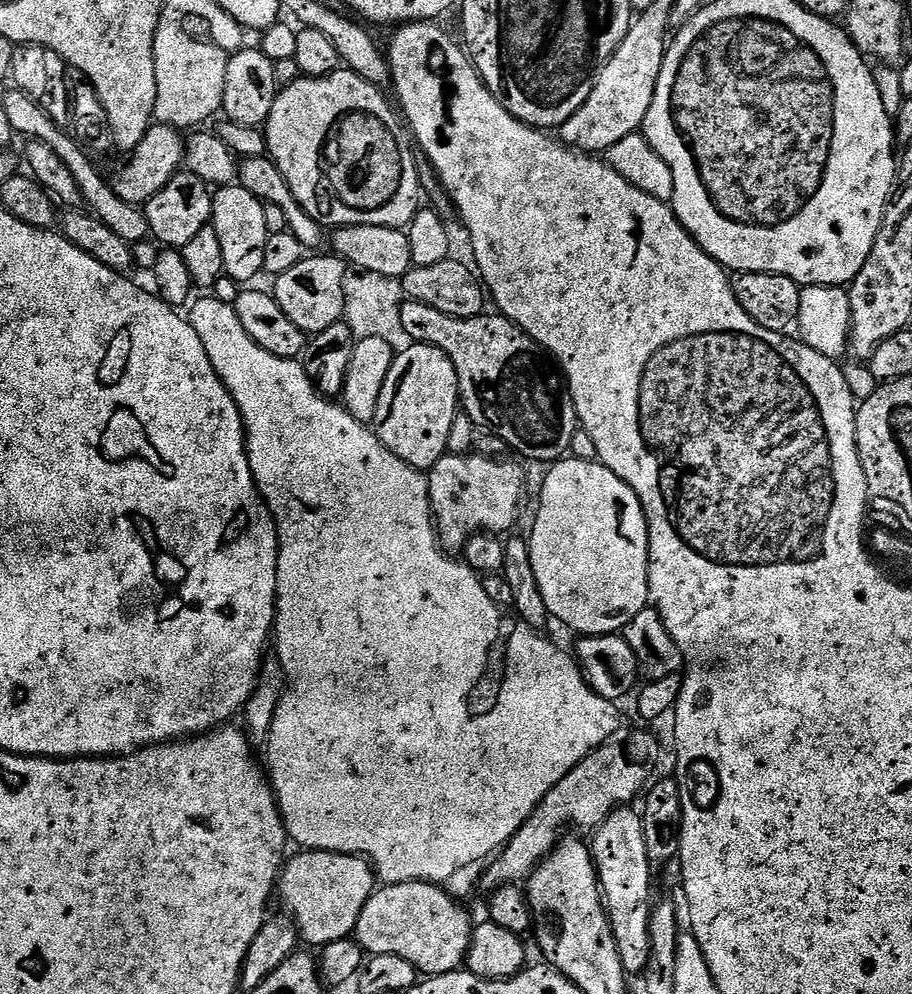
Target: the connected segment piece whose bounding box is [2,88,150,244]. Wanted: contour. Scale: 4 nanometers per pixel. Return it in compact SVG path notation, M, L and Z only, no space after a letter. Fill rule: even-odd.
M10 88L10 91L3 93L2 99L12 130L17 135L24 134L27 139L41 141L44 145L49 146L58 158L62 158L70 170L75 184L79 187L81 199L93 215L105 222L110 230L114 230L120 238L128 243L133 244L149 237L149 224L143 211L137 205L126 203L114 194L111 183L106 178L104 180L93 162L88 158L89 153L76 140L66 135L36 102L17 88Z

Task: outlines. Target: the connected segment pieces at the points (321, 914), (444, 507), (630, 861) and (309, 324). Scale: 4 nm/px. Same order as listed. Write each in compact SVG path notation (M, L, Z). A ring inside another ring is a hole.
M297 851L297 856L285 863L278 881L278 900L296 921L296 930L301 941L323 946L330 942L349 939L356 931L358 914L378 887L378 877L371 864L363 856L347 856L341 852Z
M446 454L433 468L427 469L428 497L432 522L436 525L436 535L440 547L449 554L456 554L464 544L477 532L505 534L516 524L520 516L520 495L525 495L525 478L523 467L515 459L484 457L475 454Z
M635 807L615 808L591 833L590 851L596 863L596 878L600 882L600 895L604 901L604 912L608 915L610 930L614 934L614 946L622 958L622 966L629 977L639 977L650 958L650 918L653 901L648 901L652 894L652 872L654 866L648 861L645 845L645 831L642 830L642 816Z
M320 254L311 255L311 256L314 256L312 258L311 256L306 256L305 258L303 258L303 260L300 260L298 263L296 263L294 267L291 267L290 270L286 270L280 276L275 277L275 280L274 280L274 283L276 283L276 288L274 287L274 295L276 297L276 301L278 302L278 306L282 306L282 310L286 310L286 318L290 318L290 320L294 322L294 324L298 326L299 329L302 329L302 331L304 331L305 334L309 334L312 336L320 333L322 330L326 330L326 328L329 326L339 323L343 319L344 308L345 308L343 282L348 272L347 261L344 261L340 257L334 254L327 254L328 256L316 256L316 255L320 255Z

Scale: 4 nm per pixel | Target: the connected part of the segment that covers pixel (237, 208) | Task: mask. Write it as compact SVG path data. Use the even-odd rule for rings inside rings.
M239 182L217 187L212 194L211 228L218 234L222 246L224 275L235 280L240 286L247 285L256 275L264 272L266 242L270 235L268 216L264 213L265 201L260 200Z

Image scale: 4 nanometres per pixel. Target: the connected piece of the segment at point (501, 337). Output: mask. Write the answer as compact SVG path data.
M405 299L401 306L401 327L406 334L418 344L432 344L438 350L442 350L446 354L446 358L450 358L450 362L454 362L454 370L458 374L458 386L460 387L460 402L462 405L463 415L471 418L473 424L478 427L488 427L494 435L497 435L502 442L508 444L509 449L517 457L524 456L525 461L544 460L547 462L555 462L569 455L568 447L570 446L570 438L574 438L578 427L576 419L576 407L572 401L572 395L568 389L568 381L564 379L559 367L553 366L553 357L549 356L538 342L534 342L531 338L519 328L514 322L510 322L505 316L499 314L481 314L471 316L463 320L462 318L450 318L450 314L442 314L438 310L434 310L434 306L426 306L422 302L414 302Z

